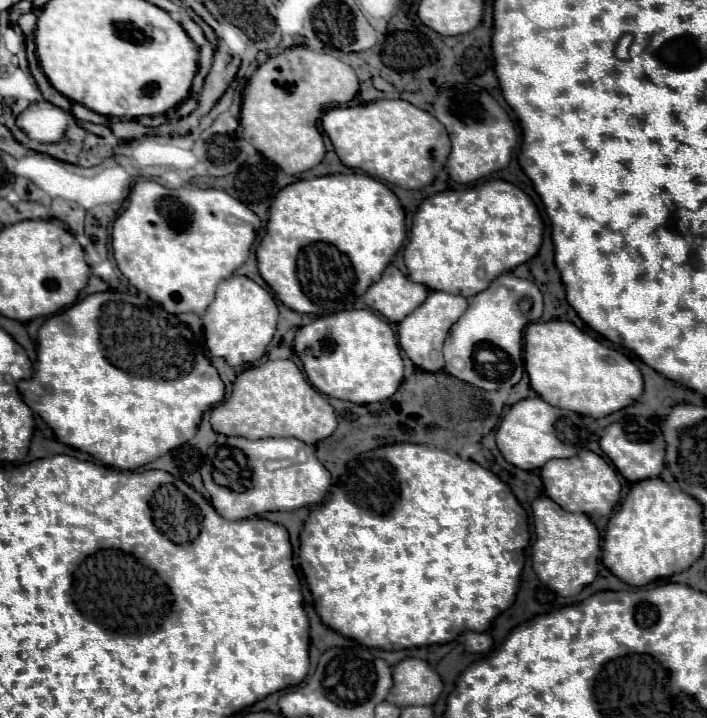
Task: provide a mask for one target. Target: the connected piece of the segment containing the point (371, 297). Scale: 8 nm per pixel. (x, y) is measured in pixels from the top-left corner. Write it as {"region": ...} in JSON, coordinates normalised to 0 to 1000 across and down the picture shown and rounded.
{"region":[[[550,369],[542,377],[542,386],[516,405],[513,416],[519,428],[539,436],[547,447],[564,450],[581,433],[587,433],[587,428],[593,428],[604,411],[604,400],[579,391],[559,369]]]}

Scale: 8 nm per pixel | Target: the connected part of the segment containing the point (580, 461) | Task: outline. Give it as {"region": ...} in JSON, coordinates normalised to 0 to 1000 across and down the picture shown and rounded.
{"region":[[[822,628],[808,639],[779,639],[765,650],[765,670],[771,689],[791,706],[808,714],[827,717],[861,717],[876,698],[878,675],[870,653],[844,631]]]}

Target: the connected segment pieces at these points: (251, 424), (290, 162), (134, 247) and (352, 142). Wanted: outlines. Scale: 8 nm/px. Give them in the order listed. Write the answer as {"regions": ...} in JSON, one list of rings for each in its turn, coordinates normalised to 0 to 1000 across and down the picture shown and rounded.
{"regions":[[[[375,503],[335,522],[327,553],[301,567],[298,592],[313,606],[349,611],[420,609],[443,620],[474,600],[477,581],[465,558],[434,533],[414,503]]],[[[431,63],[409,65],[400,74],[380,79],[364,93],[344,130],[341,180],[352,196],[380,224],[403,241],[420,244],[454,227],[460,216],[457,191],[448,180],[448,166],[468,146],[494,143],[508,127],[508,110],[499,93]]],[[[194,252],[182,272],[182,288],[160,311],[157,344],[165,372],[182,389],[182,394],[211,416],[222,419],[233,433],[242,433],[248,439],[287,439],[287,433],[304,414],[307,394],[327,386],[332,375],[349,364],[366,316],[366,302],[349,286],[330,277],[318,266],[281,260],[236,263],[219,252]]],[[[542,138],[542,141],[528,141],[505,149],[471,149],[457,160],[454,174],[465,188],[474,205],[474,213],[479,216],[485,230],[496,235],[511,235],[522,247],[539,249],[545,255],[559,255],[570,263],[595,263],[612,255],[615,241],[627,235],[632,216],[638,210],[629,177],[604,155],[595,155],[587,146],[567,138]]]]}

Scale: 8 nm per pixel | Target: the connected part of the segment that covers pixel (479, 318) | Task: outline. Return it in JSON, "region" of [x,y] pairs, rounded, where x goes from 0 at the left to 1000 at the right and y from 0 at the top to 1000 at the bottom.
{"region":[[[726,380],[706,383],[706,389],[700,389],[700,394],[689,400],[689,405],[680,405],[678,411],[663,416],[663,428],[658,439],[635,458],[635,467],[627,483],[629,517],[680,542],[689,542],[689,545],[706,542],[709,536],[706,531],[685,526],[675,519],[669,501],[672,481],[682,476],[703,481],[703,485],[717,492],[723,503],[730,506],[728,508],[736,508],[740,504],[737,474],[740,458],[765,442],[768,425],[768,411],[754,391],[734,389]]]}

